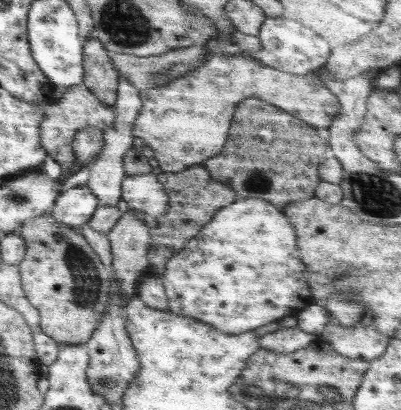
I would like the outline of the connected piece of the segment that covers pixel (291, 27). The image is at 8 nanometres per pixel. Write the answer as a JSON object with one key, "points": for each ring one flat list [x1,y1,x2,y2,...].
{"points":[[282,16,266,18,264,24,260,27,258,38,260,39,261,48,254,53,242,52,241,54,244,57,252,58,260,64,274,68,274,70,282,70,290,72,290,74,298,74,298,76,306,76,314,70,322,68,322,64,325,64,328,60,332,50,326,38,318,36,316,30]]}

